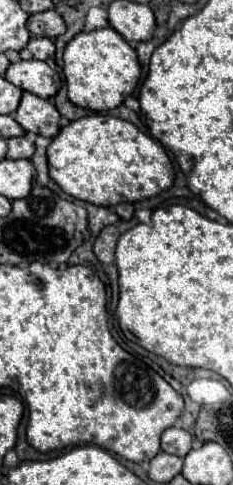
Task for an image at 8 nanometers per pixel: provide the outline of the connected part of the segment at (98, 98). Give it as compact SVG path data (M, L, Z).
M98 29L90 33L78 33L64 49L64 67L68 99L82 109L90 111L110 111L122 105L122 101L132 95L140 79L140 65L136 51L112 29Z

